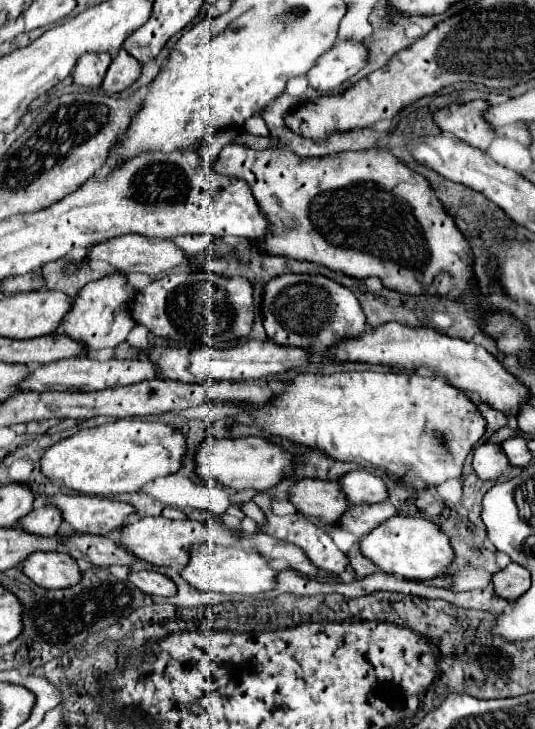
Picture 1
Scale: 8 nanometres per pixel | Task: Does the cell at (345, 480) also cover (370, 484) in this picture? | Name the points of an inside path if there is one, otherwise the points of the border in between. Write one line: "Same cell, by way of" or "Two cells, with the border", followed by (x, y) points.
Same cell, by way of (357, 482)

